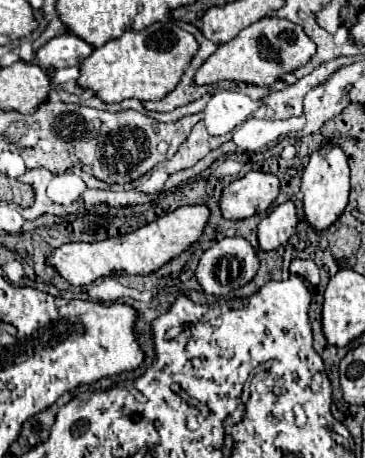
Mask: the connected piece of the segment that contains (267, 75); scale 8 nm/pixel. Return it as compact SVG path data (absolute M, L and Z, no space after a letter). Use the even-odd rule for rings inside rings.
M275 16L263 18L241 30L231 42L223 44L215 54L211 54L207 62L197 70L195 84L215 84L221 80L235 80L269 88L283 74L305 66L313 58L315 50L317 46L313 46L313 40L305 34L305 30L299 24Z

